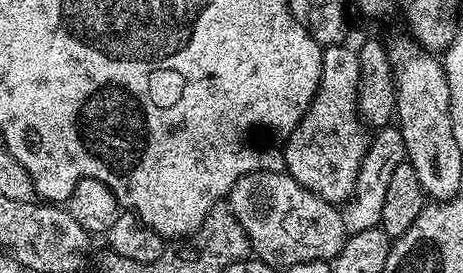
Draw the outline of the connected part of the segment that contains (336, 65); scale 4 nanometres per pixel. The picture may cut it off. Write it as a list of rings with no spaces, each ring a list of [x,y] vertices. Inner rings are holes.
[[[344,43],[331,44],[322,51],[321,77],[315,98],[283,149],[284,171],[294,176],[307,190],[335,205],[348,201],[353,195],[371,139],[357,110],[361,57],[356,47],[345,47]]]

